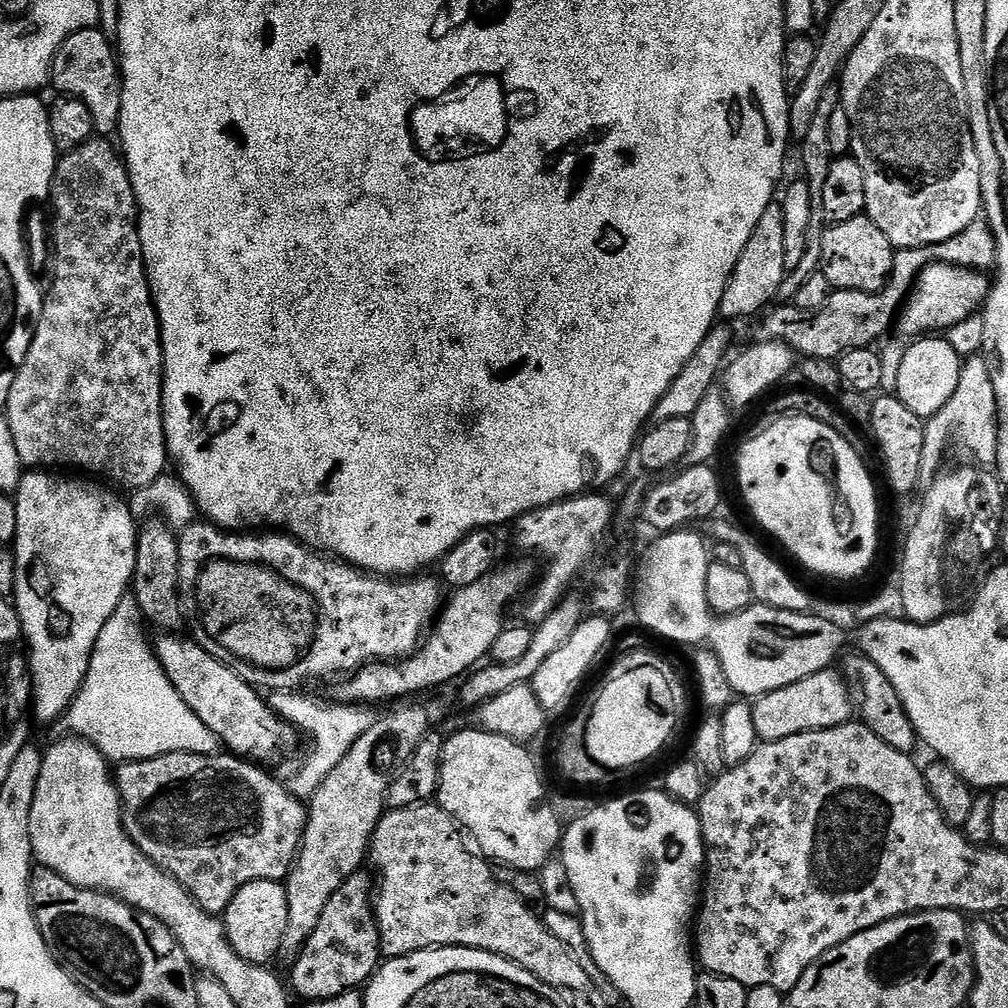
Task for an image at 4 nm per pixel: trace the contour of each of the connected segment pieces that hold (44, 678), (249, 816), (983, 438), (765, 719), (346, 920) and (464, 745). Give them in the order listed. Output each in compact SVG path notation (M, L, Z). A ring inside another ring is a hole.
M48 470L25 471L19 488L14 492L18 506L14 603L20 616L23 639L28 639L26 655L34 682L30 712L44 724L52 724L55 720L57 723L74 702L90 670L90 658L94 654L98 634L102 634L114 610L118 610L120 603L126 599L136 565L138 535L137 517L132 515L132 509L125 501L123 504L111 492L111 487L92 478L59 480L56 476L59 475Z
M171 752L149 760L130 760L121 763L114 772L116 788L120 792L120 803L124 805L124 829L128 831L128 837L135 842L138 850L142 850L142 854L146 854L146 858L153 860L163 872L169 872L196 899L200 909L213 914L227 912L234 894L238 894L238 890L242 890L242 886L250 882L287 881L292 865L296 862L296 853L300 850L300 839L304 836L308 825L308 808L305 801L297 796L291 787L283 788L270 773L260 769L263 767L259 763L249 762L235 754L220 755L203 756L193 752Z
M983 355L963 361L958 390L954 390L950 402L946 402L946 406L942 406L938 414L927 417L924 425L924 450L922 452L925 477L935 477L945 467L943 466L944 455L947 454L951 444L965 448L977 460L975 461L977 465L995 465L998 454L998 426L996 425L994 382L989 361Z
M839 671L819 672L810 674L810 678L802 678L802 682L790 682L790 686L782 686L782 690L755 697L752 713L754 730L761 741L790 738L790 734L849 723L854 716L854 692L849 681Z
M367 871L355 872L326 902L326 910L318 918L318 926L314 926L314 934L310 934L304 943L299 956L295 957L292 968L290 988L297 997L315 1002L338 998L343 992L351 992L367 985L382 963L380 947L380 928L376 924L374 911L374 880L367 876Z
M479 727L468 728L465 732L456 732L451 737L450 735L444 741L444 762L440 767L440 790L438 793L438 803L441 808L445 808L448 813L455 818L457 824L463 826L470 833L474 839L480 843L479 851L483 853L489 861L497 862L501 865L510 868L520 868L524 872L536 872L544 867L549 860L553 859L554 853L552 852L561 847L562 844L562 821L556 814L555 807L550 803L550 796L544 793L544 780L540 777L540 768L536 765L536 760L527 752L523 743L512 740L510 737L499 736L496 733L485 732Z

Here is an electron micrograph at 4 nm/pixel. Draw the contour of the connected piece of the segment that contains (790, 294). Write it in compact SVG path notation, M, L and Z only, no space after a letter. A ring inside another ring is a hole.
M838 82L830 84L822 94L821 104L817 109L817 116L814 117L813 125L806 134L806 138L800 142L802 148L802 166L804 168L803 175L810 186L810 221L809 233L806 234L806 254L802 254L802 262L798 262L798 266L794 266L794 270L784 277L782 286L780 287L779 299L784 302L795 301L798 290L802 290L802 282L806 282L806 278L810 278L810 274L819 272L820 259L822 258L822 238L828 225L825 222L826 210L823 207L823 187L826 186L826 175L829 174L830 166L833 162L833 154L830 150L830 119L834 114L834 110L841 107L841 90Z

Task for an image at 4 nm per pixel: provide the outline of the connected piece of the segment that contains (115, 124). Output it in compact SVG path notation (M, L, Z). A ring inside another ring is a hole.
M99 27L83 28L66 38L52 63L51 87L57 93L73 96L86 106L94 118L96 132L108 138L119 129L120 111L122 110L122 90L120 89L120 65L118 52L110 41L109 33Z

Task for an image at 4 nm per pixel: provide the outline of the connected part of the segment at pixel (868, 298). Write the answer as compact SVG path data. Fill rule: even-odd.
M978 219L966 226L962 234L954 234L954 238L946 238L946 242L941 244L931 244L925 248L899 249L892 257L892 273L888 275L888 281L884 283L882 290L863 292L842 288L833 291L826 306L822 306L816 312L803 312L794 306L773 307L763 317L765 320L760 328L760 336L765 340L782 340L792 347L793 352L804 358L835 361L850 350L870 348L877 343L875 340L885 339L883 336L887 334L888 327L897 323L904 301L908 299L920 272L926 266L953 264L963 268L992 270L995 269L997 256L998 246L992 227L987 220Z

